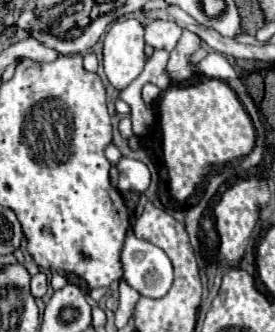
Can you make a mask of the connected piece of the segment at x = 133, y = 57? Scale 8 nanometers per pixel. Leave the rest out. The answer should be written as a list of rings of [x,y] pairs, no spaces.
[[[120,17],[104,37],[104,73],[120,91],[130,85],[146,65],[144,25],[134,17]]]

